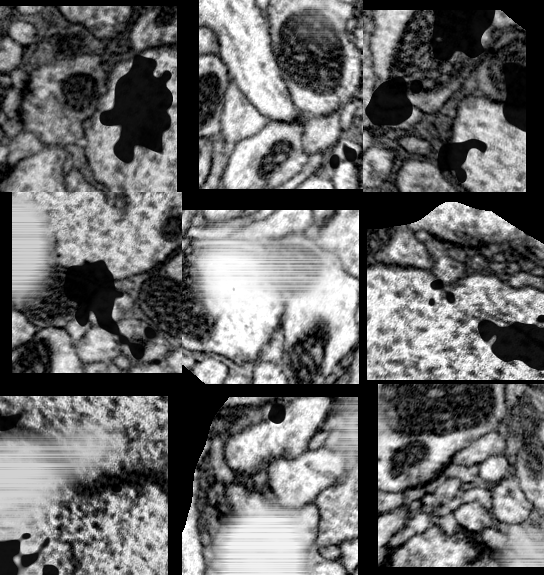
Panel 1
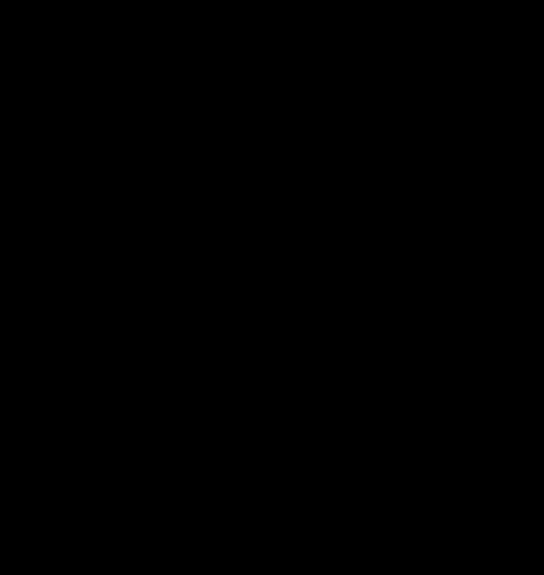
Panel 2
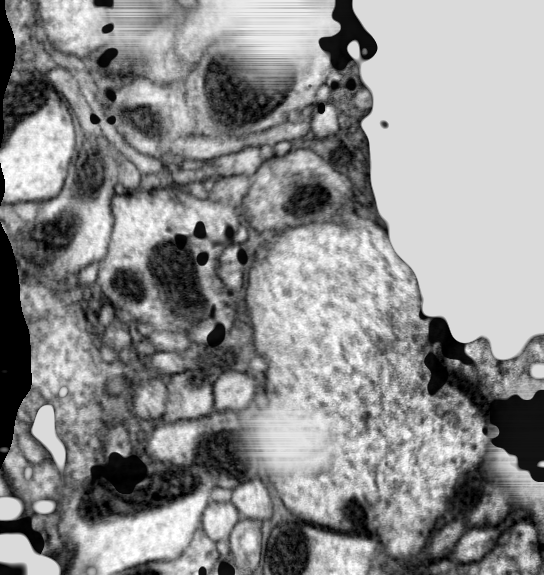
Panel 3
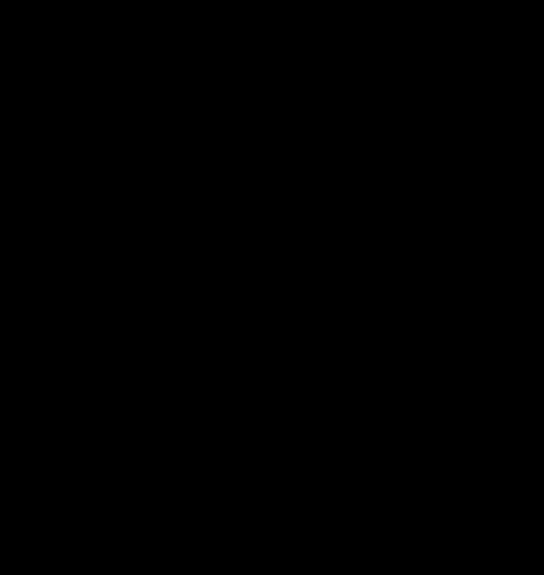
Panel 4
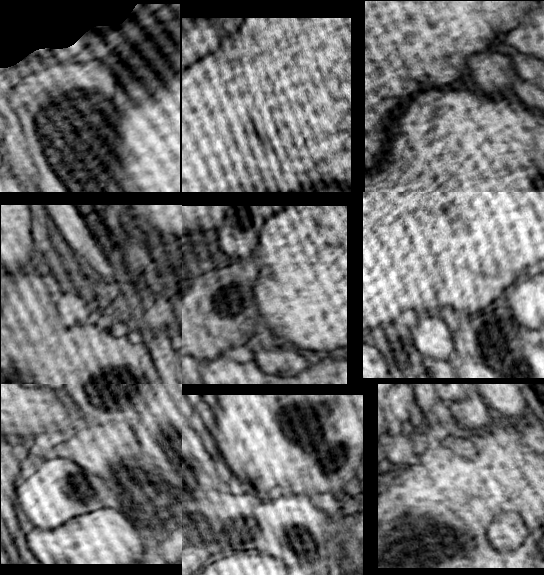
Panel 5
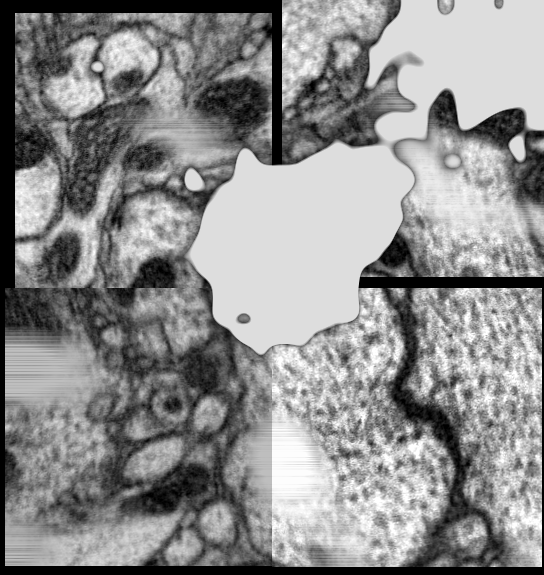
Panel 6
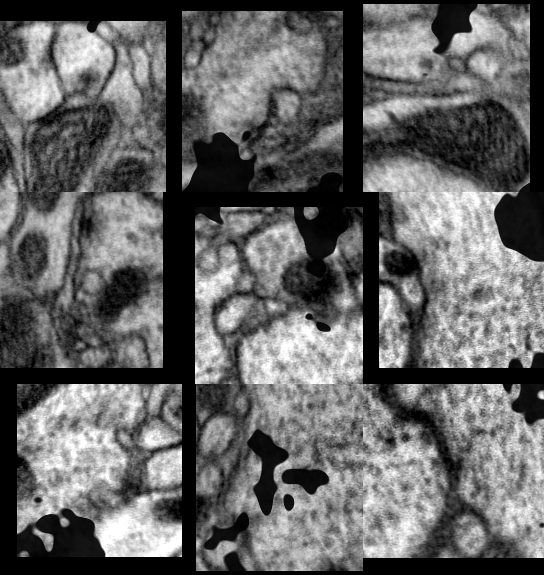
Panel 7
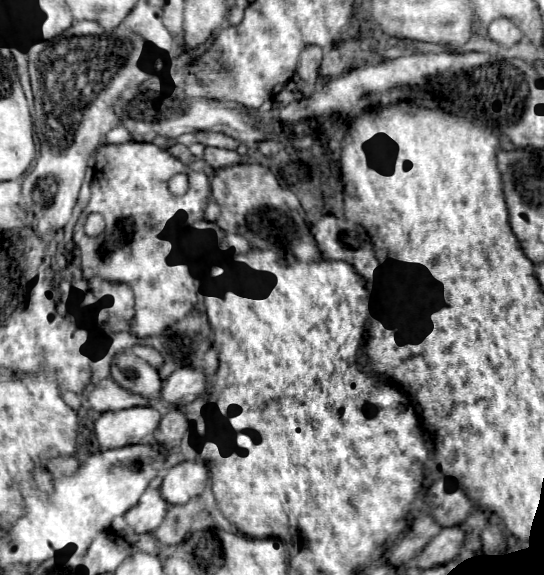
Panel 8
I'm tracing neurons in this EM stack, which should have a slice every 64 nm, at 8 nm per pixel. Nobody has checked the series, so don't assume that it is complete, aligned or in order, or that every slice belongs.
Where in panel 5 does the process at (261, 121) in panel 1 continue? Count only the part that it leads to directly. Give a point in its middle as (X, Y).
(97, 448)

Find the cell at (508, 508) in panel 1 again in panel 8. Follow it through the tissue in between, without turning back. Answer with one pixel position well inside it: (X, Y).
(110, 397)

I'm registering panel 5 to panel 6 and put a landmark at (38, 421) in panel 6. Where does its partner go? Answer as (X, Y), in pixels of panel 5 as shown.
(498, 507)

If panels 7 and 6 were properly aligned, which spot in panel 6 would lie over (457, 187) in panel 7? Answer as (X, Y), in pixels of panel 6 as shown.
(476, 144)

